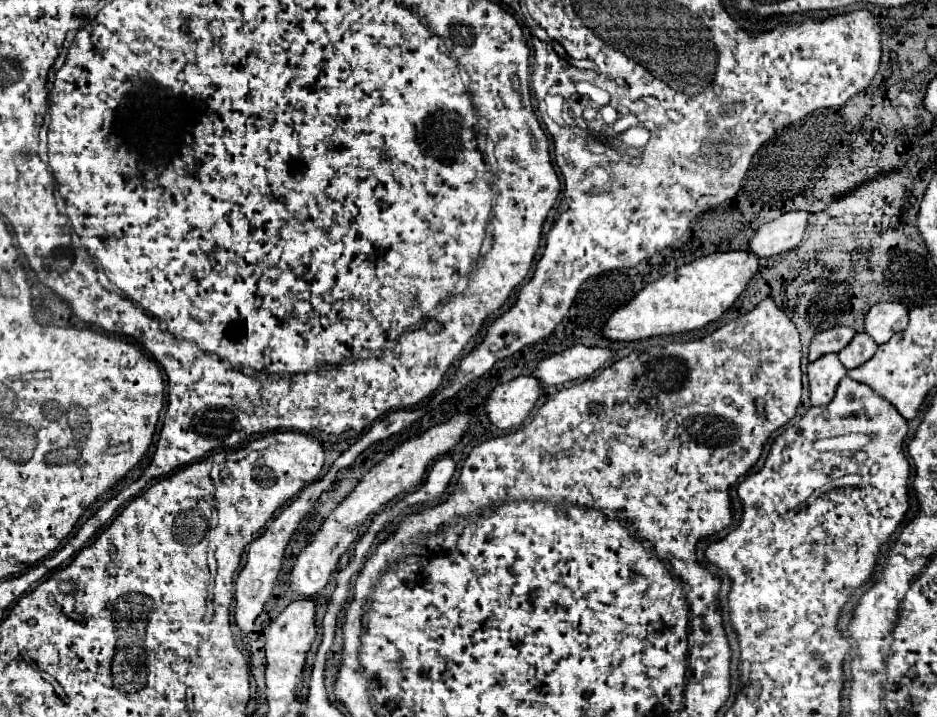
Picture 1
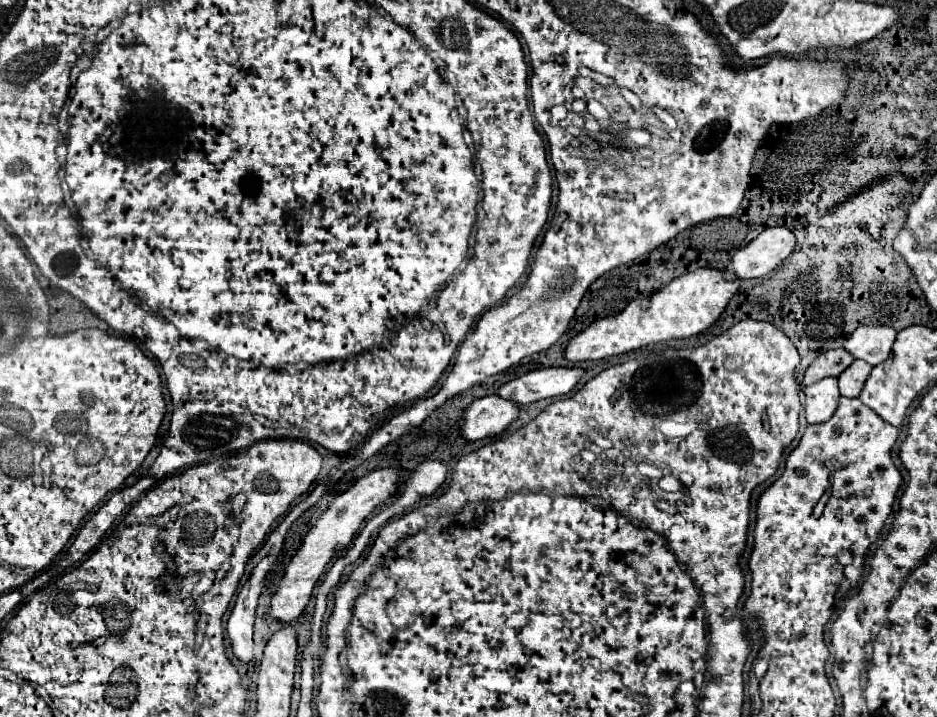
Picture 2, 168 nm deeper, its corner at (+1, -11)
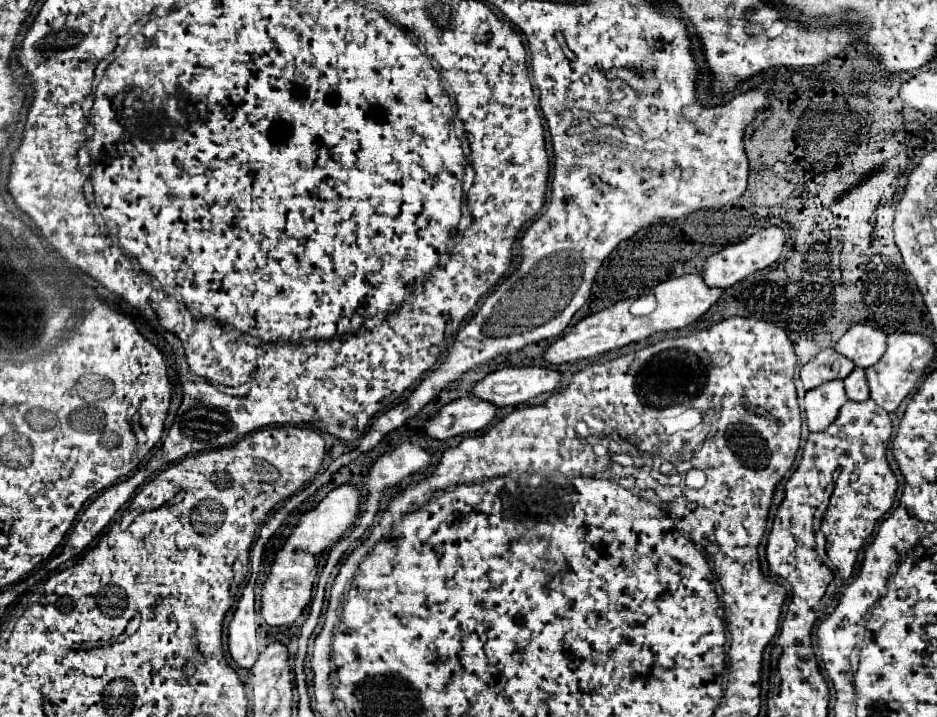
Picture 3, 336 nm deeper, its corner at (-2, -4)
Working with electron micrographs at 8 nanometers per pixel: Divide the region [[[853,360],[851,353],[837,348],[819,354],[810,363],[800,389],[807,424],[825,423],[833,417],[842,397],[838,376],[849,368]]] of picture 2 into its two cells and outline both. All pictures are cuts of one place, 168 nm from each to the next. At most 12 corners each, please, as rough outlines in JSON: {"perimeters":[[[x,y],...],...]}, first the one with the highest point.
{"perimeters":[[[842,348],[819,354],[806,369],[801,387],[838,378],[853,355]],[[838,378],[801,387],[807,424],[829,421],[842,397]]]}

